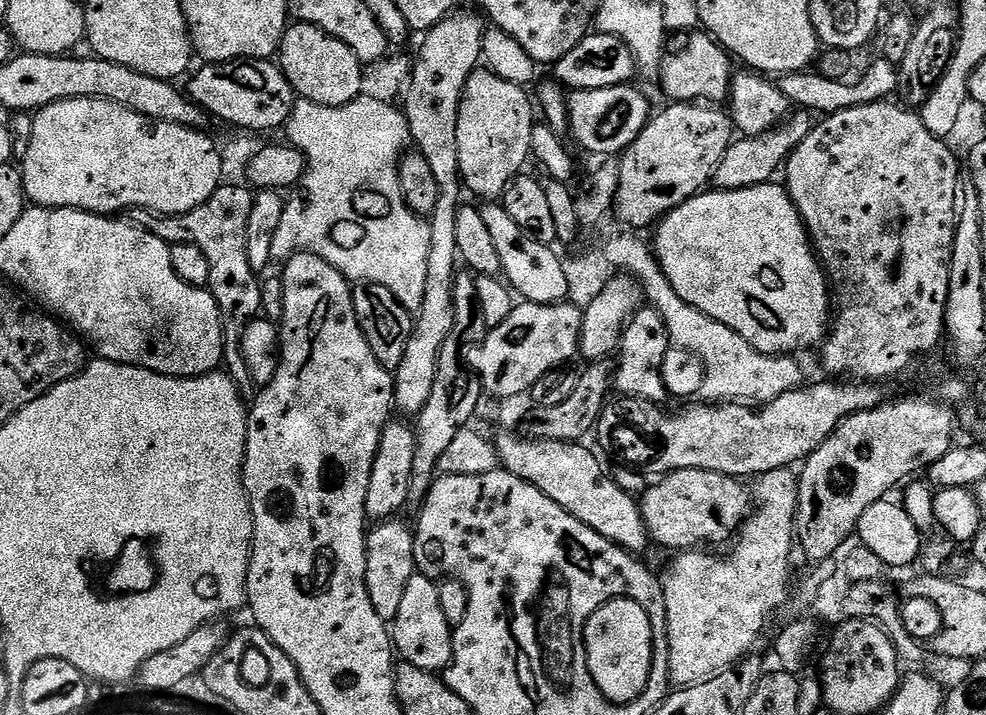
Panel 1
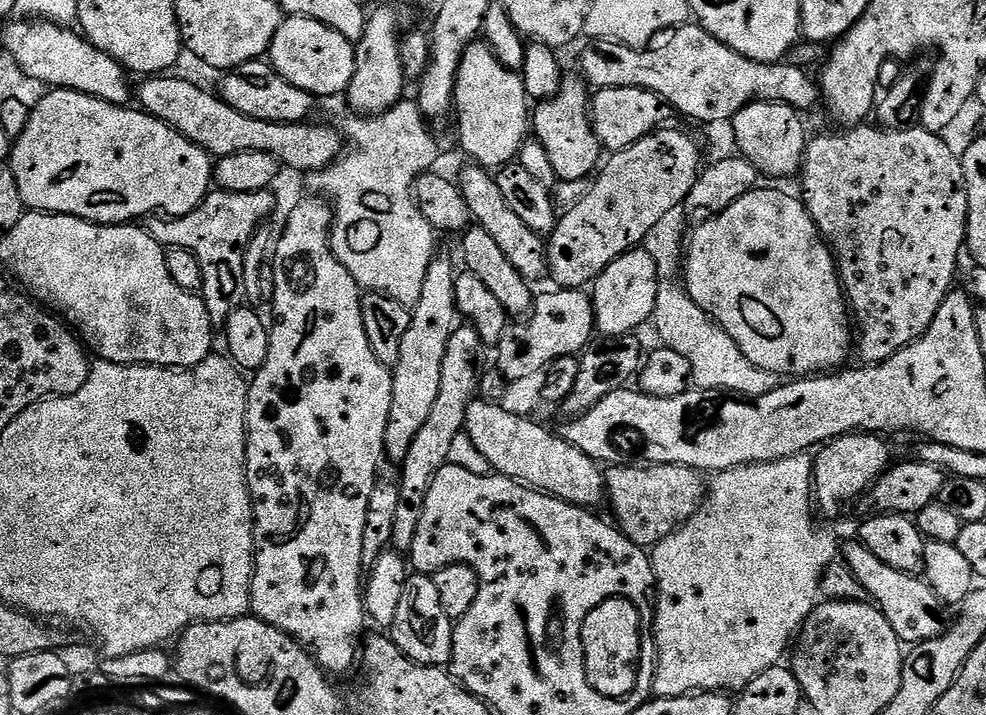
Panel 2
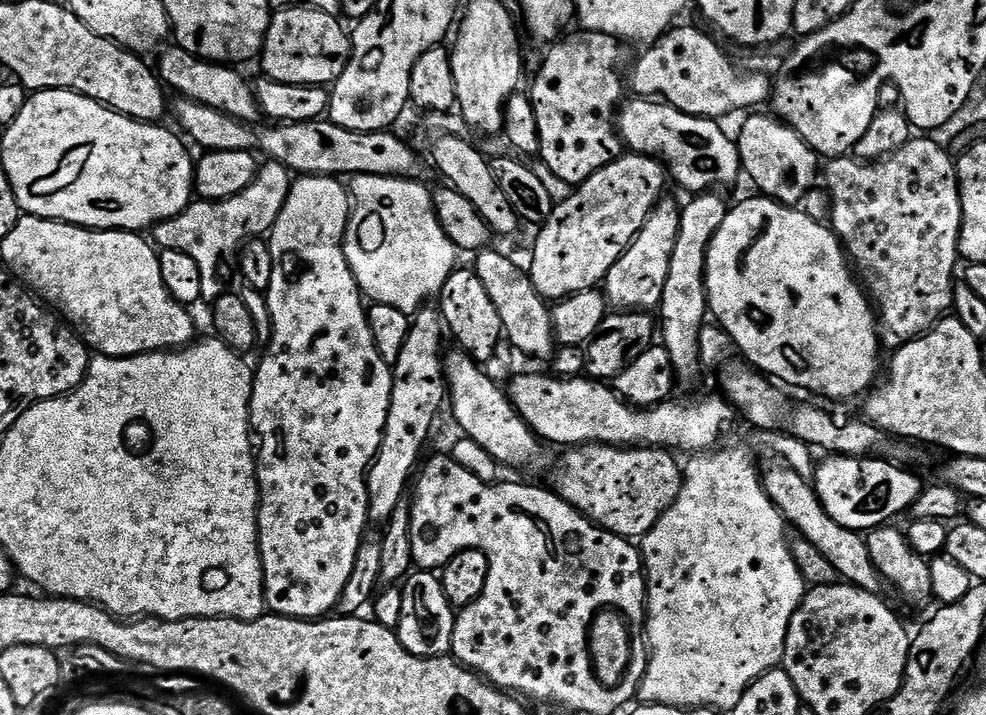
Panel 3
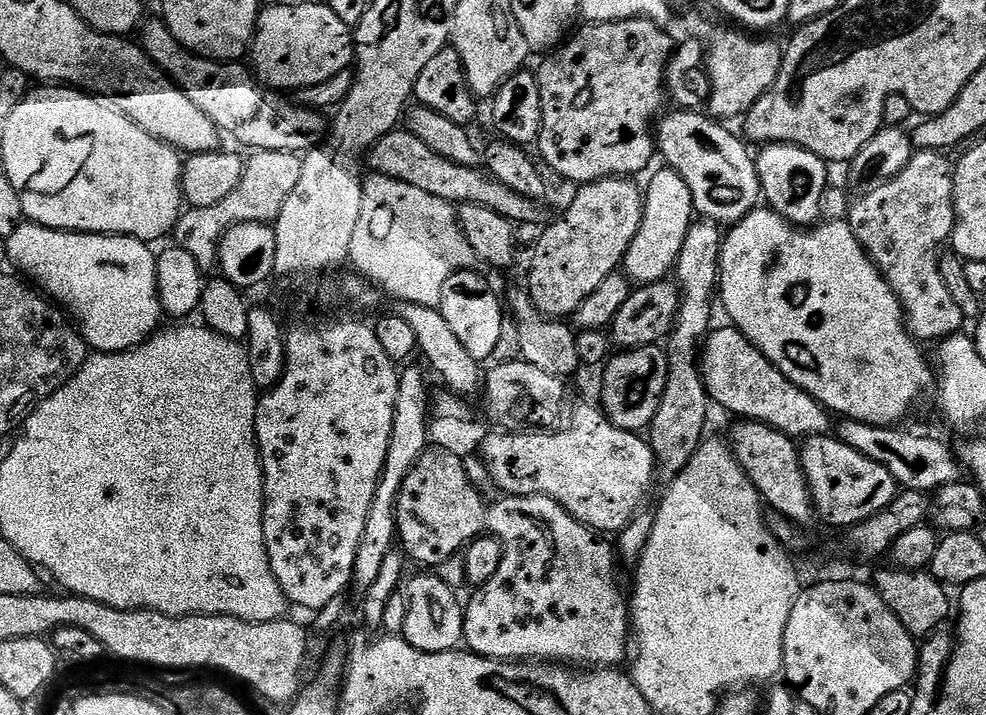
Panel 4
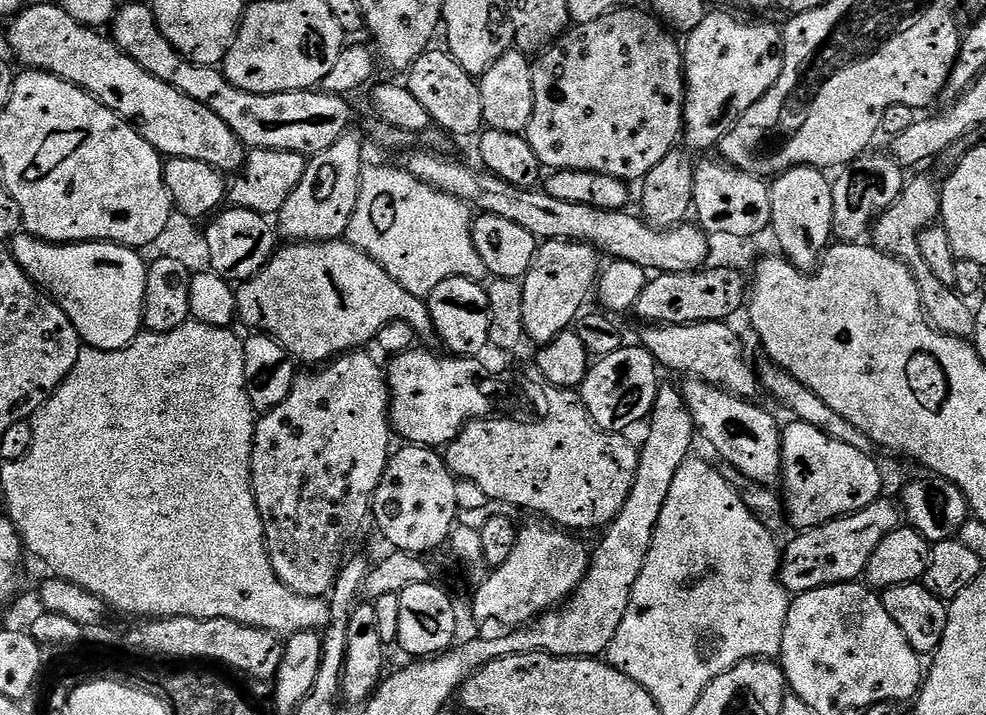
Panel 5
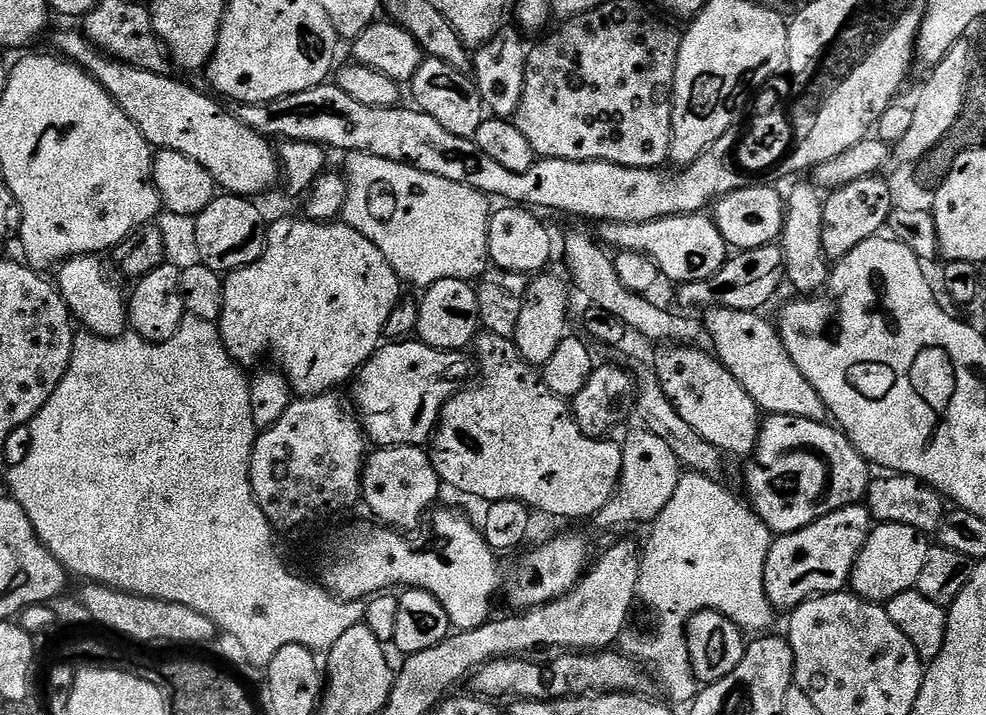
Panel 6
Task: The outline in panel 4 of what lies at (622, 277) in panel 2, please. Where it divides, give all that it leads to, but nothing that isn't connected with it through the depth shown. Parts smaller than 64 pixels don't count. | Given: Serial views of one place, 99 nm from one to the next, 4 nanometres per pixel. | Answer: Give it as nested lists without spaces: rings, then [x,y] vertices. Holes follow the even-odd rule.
[[[664,166],[661,169],[661,172],[656,172],[649,178],[648,188],[646,184],[643,189],[642,222],[638,226],[634,242],[624,255],[623,275],[636,286],[656,284],[675,269],[682,242],[686,242],[686,234],[694,223],[694,198],[690,194],[690,186],[686,186],[684,179],[671,168]]]

